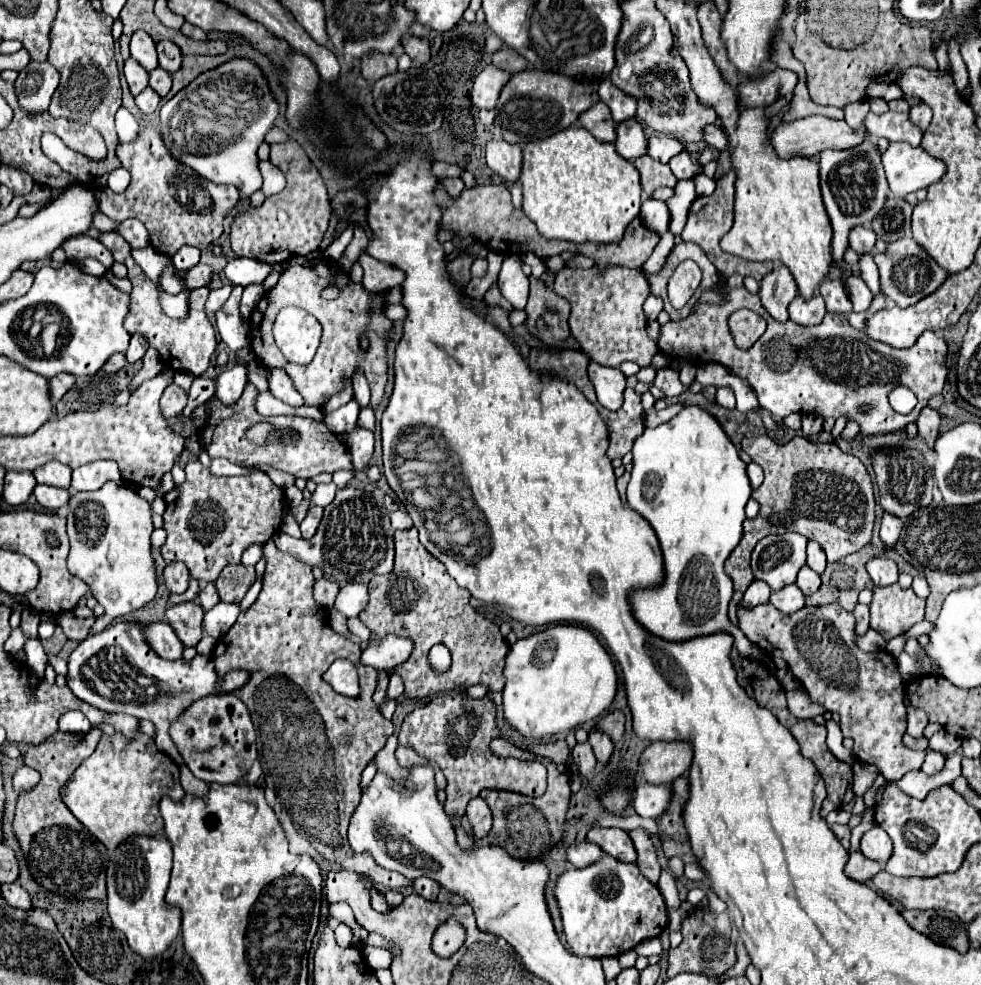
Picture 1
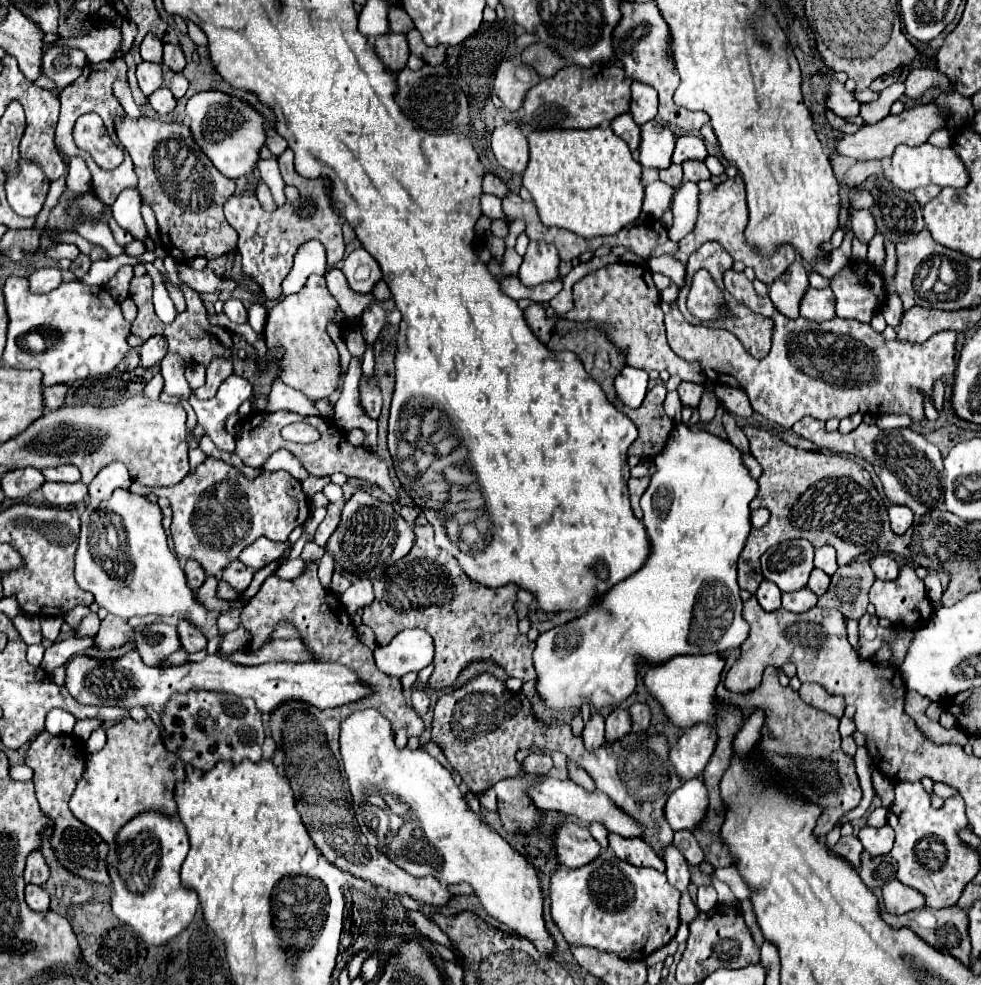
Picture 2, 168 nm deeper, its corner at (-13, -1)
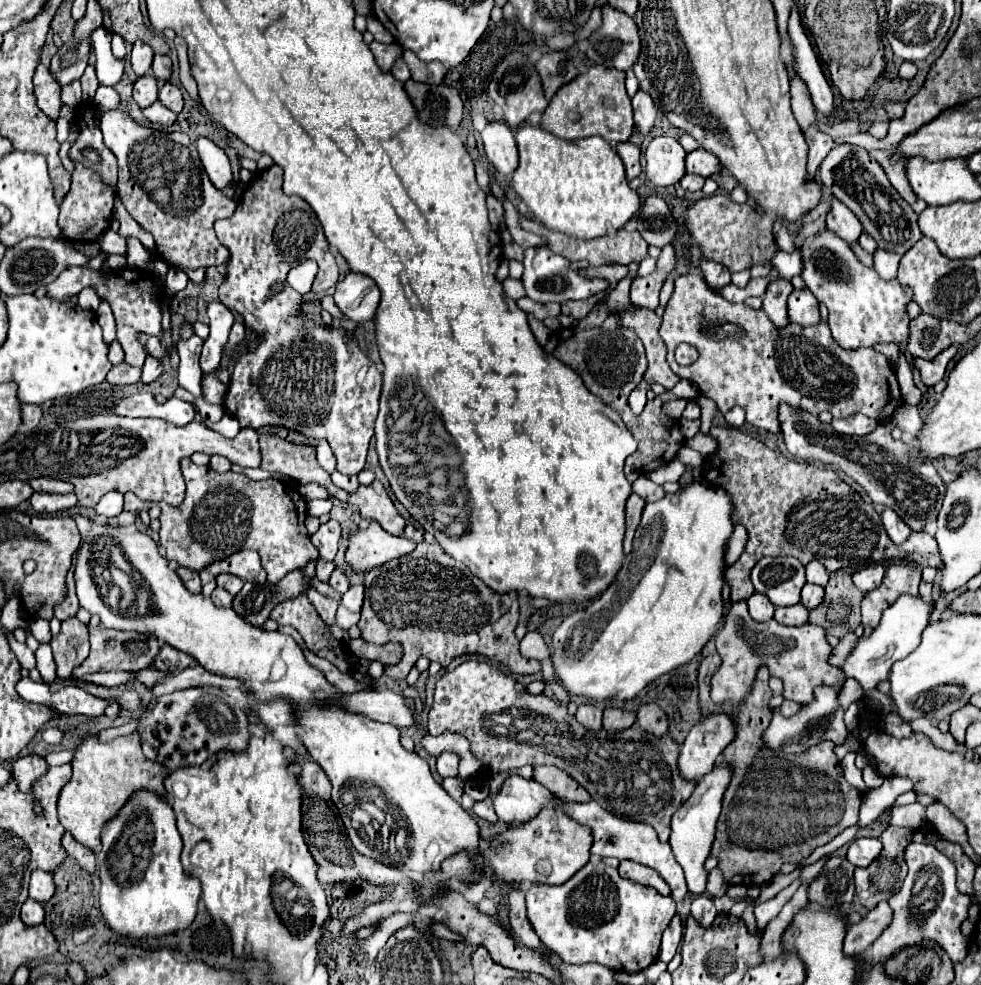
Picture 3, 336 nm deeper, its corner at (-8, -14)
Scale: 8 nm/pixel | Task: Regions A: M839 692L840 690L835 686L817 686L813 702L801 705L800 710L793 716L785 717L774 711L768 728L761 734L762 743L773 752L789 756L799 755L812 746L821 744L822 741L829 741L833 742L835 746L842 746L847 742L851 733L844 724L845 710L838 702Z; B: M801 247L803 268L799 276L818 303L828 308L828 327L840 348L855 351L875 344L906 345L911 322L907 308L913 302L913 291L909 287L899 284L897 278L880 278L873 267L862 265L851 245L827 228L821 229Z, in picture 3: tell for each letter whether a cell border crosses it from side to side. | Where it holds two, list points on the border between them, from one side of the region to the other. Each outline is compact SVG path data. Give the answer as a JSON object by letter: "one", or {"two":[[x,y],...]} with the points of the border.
{"A":"one","B":"one"}

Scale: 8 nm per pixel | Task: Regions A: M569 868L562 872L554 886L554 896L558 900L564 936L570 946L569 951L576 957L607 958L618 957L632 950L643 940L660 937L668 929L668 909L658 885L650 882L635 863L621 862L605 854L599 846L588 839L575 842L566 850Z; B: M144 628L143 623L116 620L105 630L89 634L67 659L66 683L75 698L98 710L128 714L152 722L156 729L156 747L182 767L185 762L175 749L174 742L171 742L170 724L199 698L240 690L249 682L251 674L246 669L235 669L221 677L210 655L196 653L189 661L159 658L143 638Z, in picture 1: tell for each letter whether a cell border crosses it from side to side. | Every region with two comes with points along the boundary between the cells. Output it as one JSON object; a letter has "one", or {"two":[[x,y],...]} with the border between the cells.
{"A":{"two":[[605,854],[588,865],[578,868],[570,867]]},"B":"one"}

